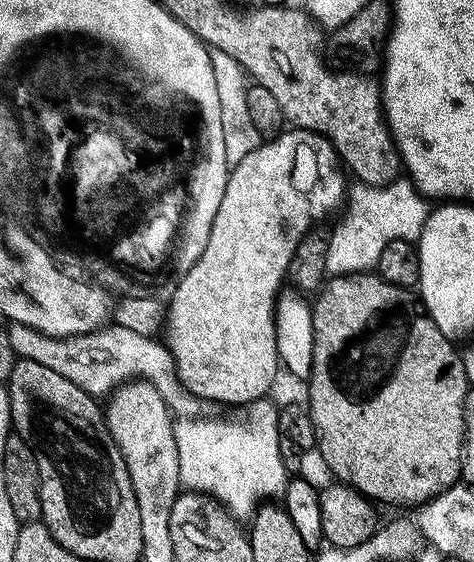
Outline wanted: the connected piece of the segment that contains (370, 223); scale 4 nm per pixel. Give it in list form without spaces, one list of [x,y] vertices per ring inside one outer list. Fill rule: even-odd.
[[[405,177],[394,179],[386,187],[368,187],[360,182],[353,186],[347,191],[341,224],[328,236],[326,269],[330,276],[368,272],[376,268],[383,249],[391,241],[420,240],[425,218],[431,210],[421,192]]]

